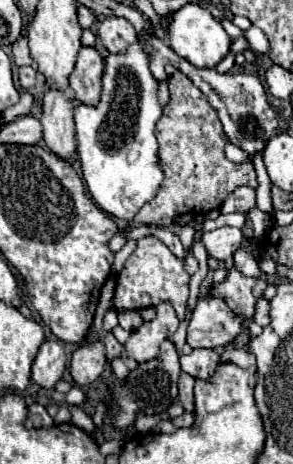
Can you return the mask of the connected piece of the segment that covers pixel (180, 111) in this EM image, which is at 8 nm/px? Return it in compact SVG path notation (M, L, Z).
M176 71L172 77L168 77L170 87L170 103L164 107L164 115L156 125L156 137L160 143L160 163L164 169L164 183L158 191L158 197L132 219L132 225L124 231L118 231L108 247L116 253L126 243L126 231L140 227L140 225L158 225L158 227L170 227L172 219L176 215L204 215L204 211L218 209L222 201L240 185L250 185L252 189L258 187L258 179L254 173L252 161L244 163L232 163L224 155L226 135L222 131L222 123L218 123L218 115L214 107L210 107L204 93L192 85L192 81Z

